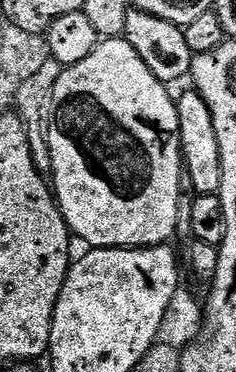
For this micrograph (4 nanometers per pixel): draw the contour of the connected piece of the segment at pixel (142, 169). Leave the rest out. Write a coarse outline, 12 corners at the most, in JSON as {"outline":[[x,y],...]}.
{"outline":[[126,38],[65,68],[52,190],[91,248],[171,242],[175,96]]}

